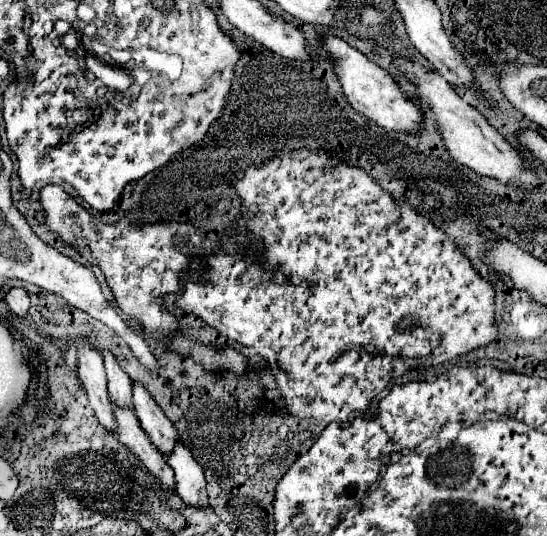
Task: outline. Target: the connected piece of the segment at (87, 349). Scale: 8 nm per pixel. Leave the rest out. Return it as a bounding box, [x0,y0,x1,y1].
[79,344,115,432]

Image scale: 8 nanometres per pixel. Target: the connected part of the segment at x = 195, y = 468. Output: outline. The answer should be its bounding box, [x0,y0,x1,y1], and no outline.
[167,442,209,508]

